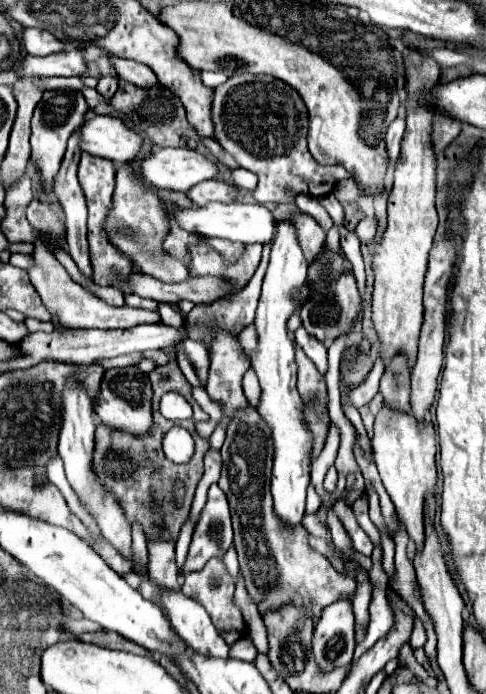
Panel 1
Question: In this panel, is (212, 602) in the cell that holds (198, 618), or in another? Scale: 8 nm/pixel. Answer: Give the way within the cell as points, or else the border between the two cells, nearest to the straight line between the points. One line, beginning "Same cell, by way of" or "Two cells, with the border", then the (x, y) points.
Two cells, with the border (182, 592), (185, 593), (185, 596), (192, 598), (205, 608), (215, 628), (222, 634), (225, 642), (230, 647)

